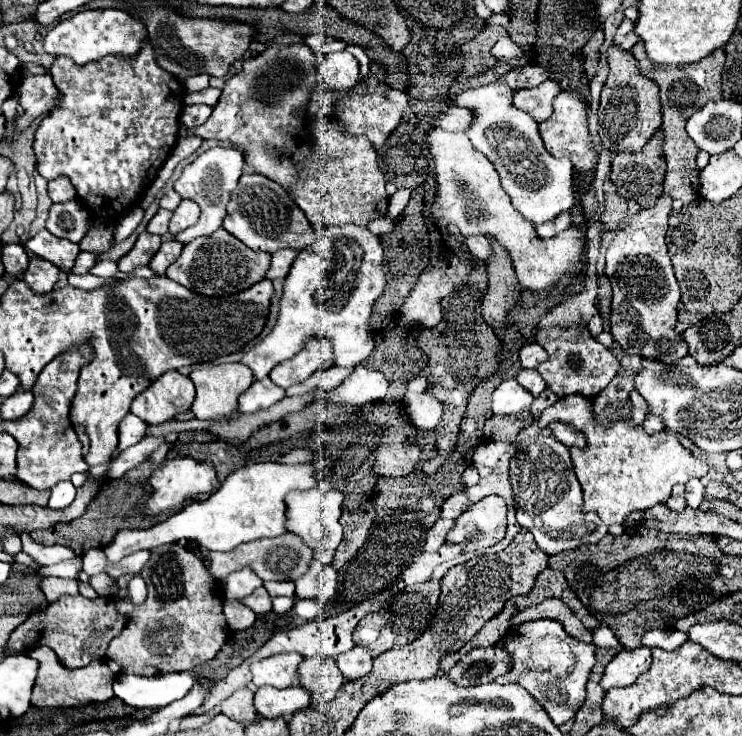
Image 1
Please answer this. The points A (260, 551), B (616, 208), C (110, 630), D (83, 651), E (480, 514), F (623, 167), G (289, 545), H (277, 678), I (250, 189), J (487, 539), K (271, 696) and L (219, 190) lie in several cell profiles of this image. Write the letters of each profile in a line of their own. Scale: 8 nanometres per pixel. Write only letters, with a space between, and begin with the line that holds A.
A G
B
C D
E J
F
H
I
K
L

